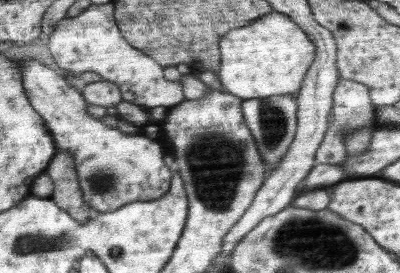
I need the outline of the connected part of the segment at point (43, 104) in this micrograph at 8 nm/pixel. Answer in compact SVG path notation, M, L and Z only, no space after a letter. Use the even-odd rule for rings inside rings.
M20 60L19 72L23 89L31 106L51 131L55 150L71 151L79 179L83 201L104 213L132 202L155 201L169 190L173 172L164 163L161 145L142 131L119 132L99 119L86 114L87 102L82 94L51 68L37 60Z

